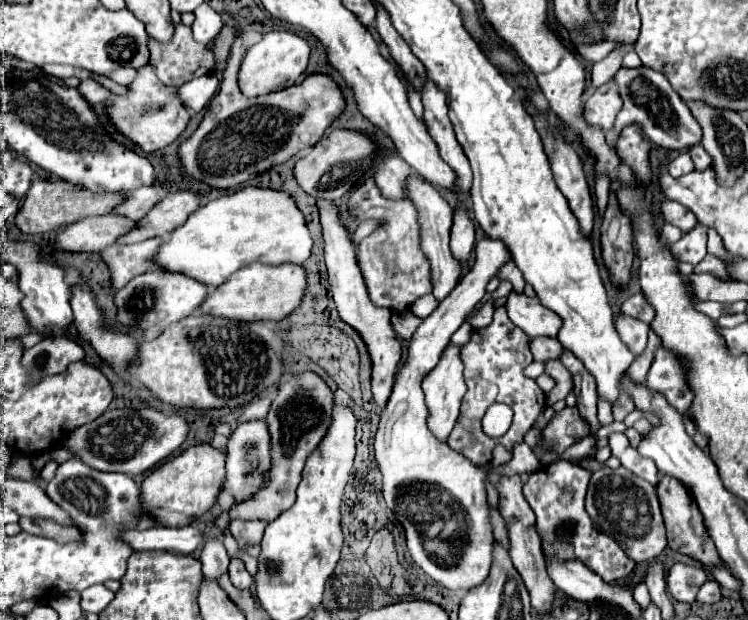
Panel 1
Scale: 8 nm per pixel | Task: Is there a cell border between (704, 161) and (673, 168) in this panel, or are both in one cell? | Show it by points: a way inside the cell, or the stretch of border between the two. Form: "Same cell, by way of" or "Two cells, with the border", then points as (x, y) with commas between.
Two cells, with the border (688, 152), (691, 155), (693, 164), (695, 165), (695, 170)

